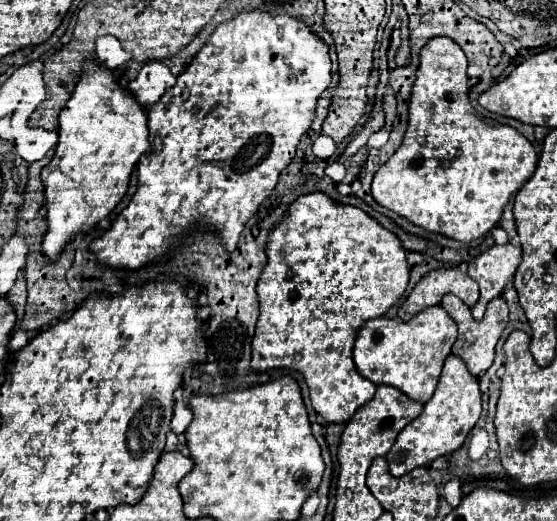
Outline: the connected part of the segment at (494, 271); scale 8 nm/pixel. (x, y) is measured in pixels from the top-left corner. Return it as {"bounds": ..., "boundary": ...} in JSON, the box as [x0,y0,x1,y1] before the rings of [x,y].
{"bounds":[468,243,522,321],"boundary":[[[512,243],[494,245],[470,261],[468,275],[480,285],[480,299],[472,307],[472,317],[476,321],[484,317],[488,301],[500,297],[506,283],[514,279],[520,261],[522,261],[522,249]]]}

